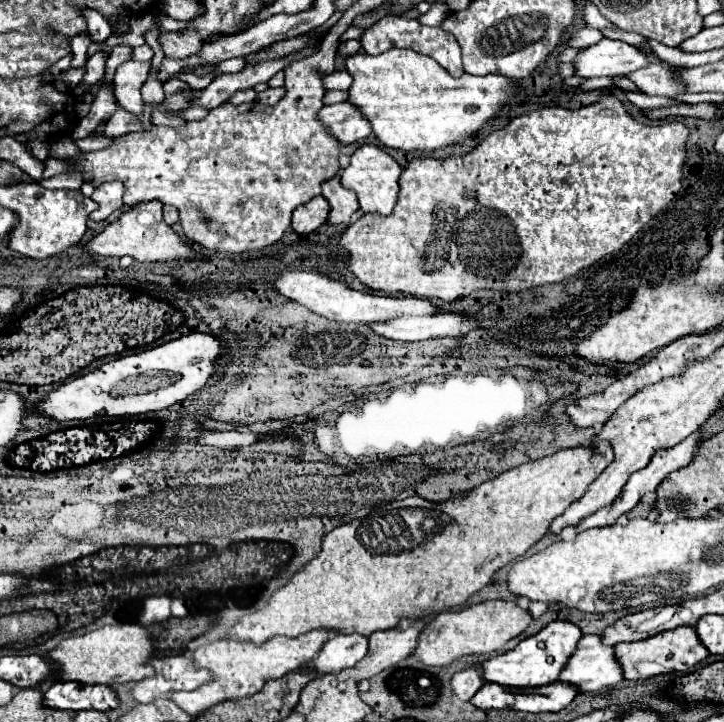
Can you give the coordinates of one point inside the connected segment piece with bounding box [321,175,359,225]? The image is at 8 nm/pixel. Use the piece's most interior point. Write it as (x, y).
(343, 203)

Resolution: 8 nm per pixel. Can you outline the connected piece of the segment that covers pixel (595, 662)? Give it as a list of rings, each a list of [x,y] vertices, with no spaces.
[[[583,635],[557,681],[575,685],[579,693],[597,693],[615,687],[623,677],[613,659],[613,647],[605,647],[597,635]]]

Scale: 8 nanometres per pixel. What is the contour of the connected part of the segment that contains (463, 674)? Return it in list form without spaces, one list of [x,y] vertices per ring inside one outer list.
[[[473,667],[469,669],[463,669],[463,671],[457,671],[453,677],[451,677],[451,691],[461,699],[461,701],[469,701],[481,687],[483,687],[483,679],[481,679],[481,673]]]

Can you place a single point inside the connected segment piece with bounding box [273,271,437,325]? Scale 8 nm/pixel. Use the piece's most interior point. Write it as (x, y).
(333, 299)

